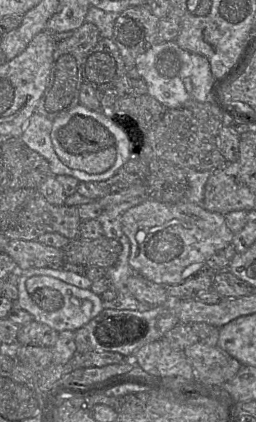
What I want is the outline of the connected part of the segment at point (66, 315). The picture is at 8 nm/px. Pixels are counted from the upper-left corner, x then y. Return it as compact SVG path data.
M36 268L28 274L19 273L19 294L16 301L16 305L29 312L33 320L46 324L59 333L66 330L76 331L104 309L101 296L92 292L91 289L78 288L46 275L30 277L30 274L34 273L50 274L50 269Z

